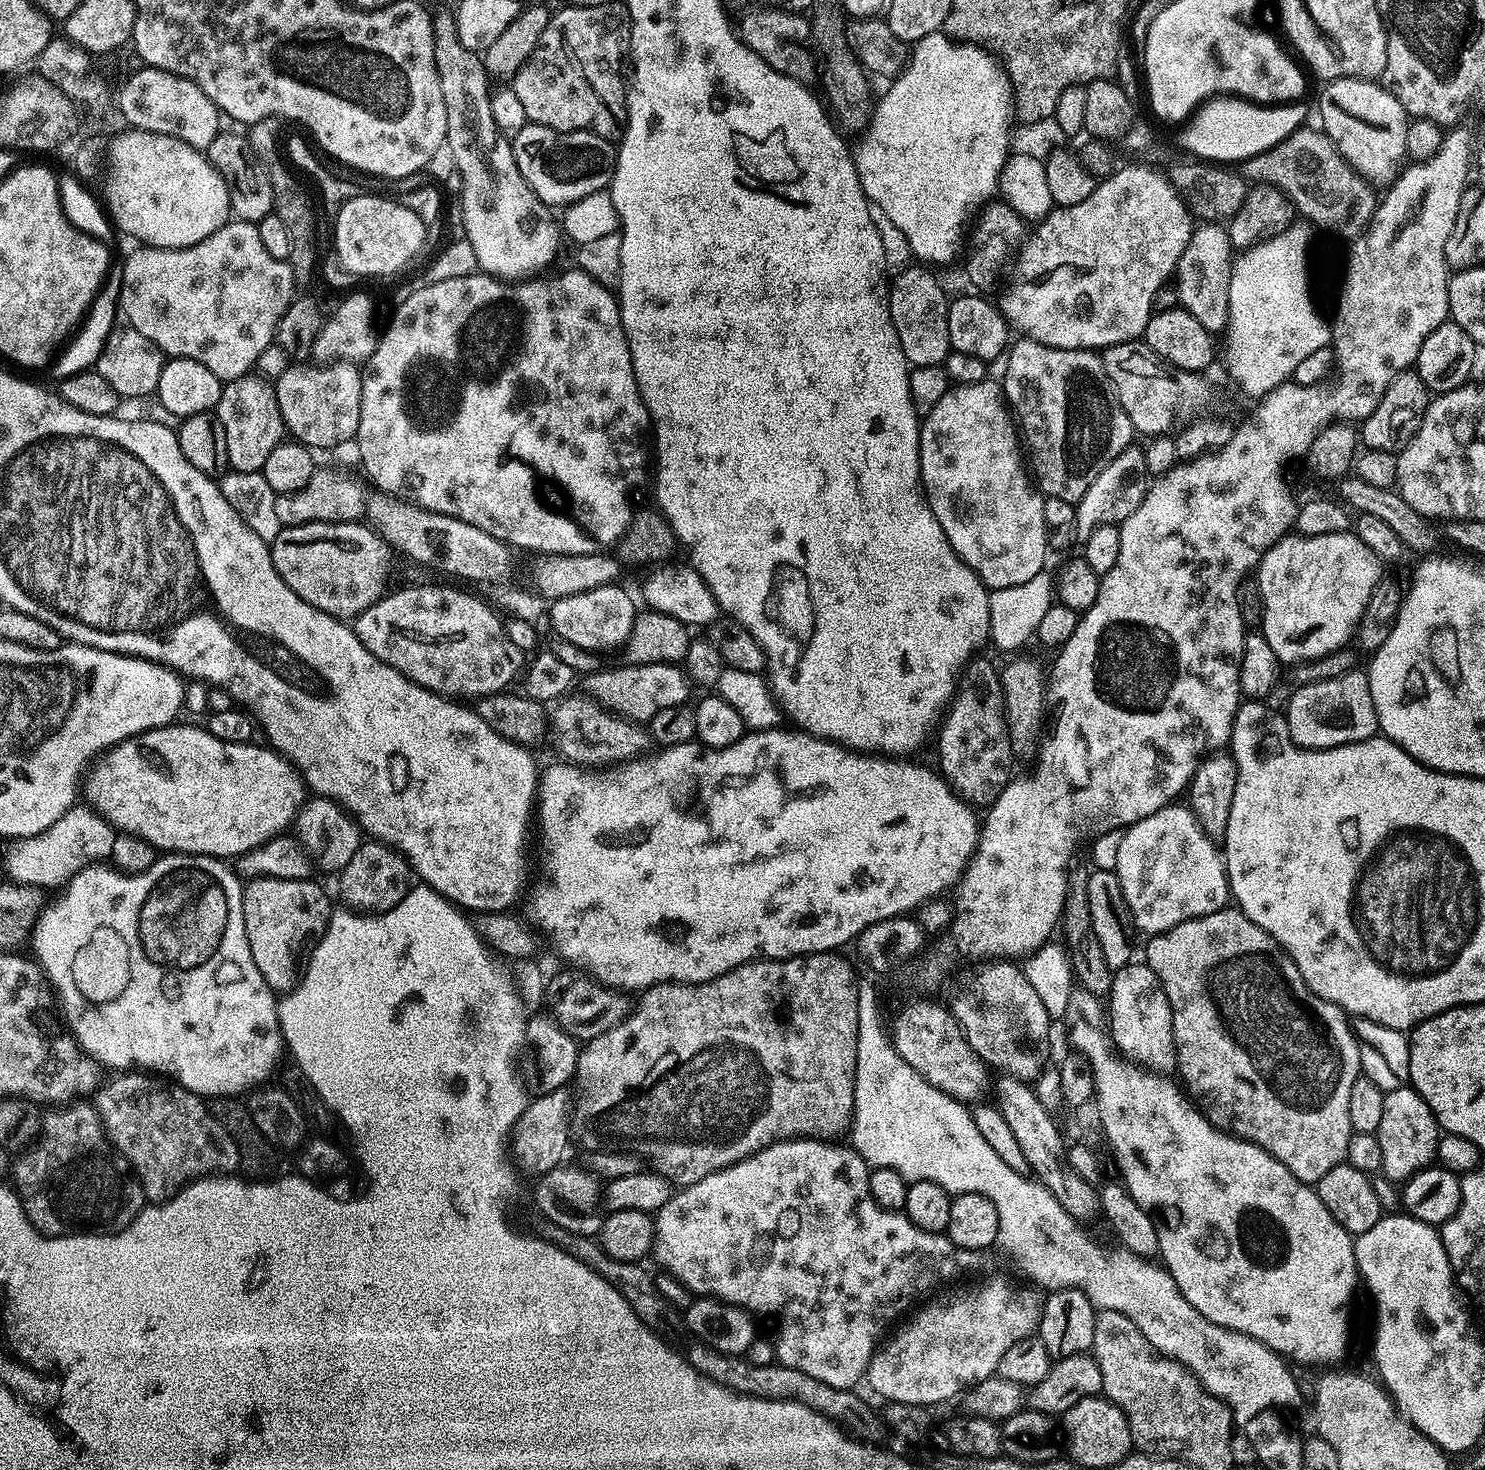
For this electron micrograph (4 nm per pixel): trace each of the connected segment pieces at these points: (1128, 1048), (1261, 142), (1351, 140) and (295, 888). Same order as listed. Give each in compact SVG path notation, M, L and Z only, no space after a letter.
M1129 962L1124 968L1115 969L1112 973L1112 989L1106 997L1106 1016L1110 1021L1110 1040L1115 1051L1131 1063L1157 1074L1168 1074L1176 1068L1176 1043L1174 1042L1174 1026L1172 1025L1172 1007L1166 998L1166 990L1150 970L1147 963Z
M1217 97L1196 110L1180 134L1180 144L1197 159L1214 164L1236 164L1286 139L1307 121L1307 114L1304 102L1260 105L1239 97Z
M1342 78L1330 80L1320 92L1322 131L1336 144L1344 160L1373 186L1391 185L1400 175L1408 151L1406 130L1410 117L1402 102L1385 90L1383 83Z
M263 876L243 885L242 914L250 954L254 954L254 966L258 966L258 974L266 978L273 993L287 994L300 983L306 953L328 928L328 896L314 881Z

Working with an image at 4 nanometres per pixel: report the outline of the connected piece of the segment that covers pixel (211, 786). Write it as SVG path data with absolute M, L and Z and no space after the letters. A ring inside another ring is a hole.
M170 722L165 728L150 728L147 732L140 732L136 736L129 736L120 744L113 744L99 757L100 761L93 763L87 769L88 781L83 781L82 796L87 806L97 812L106 823L112 825L117 833L137 836L146 842L150 842L157 850L163 850L168 854L199 854L202 856L215 856L217 858L235 858L252 848L256 848L262 842L274 838L283 833L284 828L293 823L296 813L300 811L306 799L306 785L299 772L293 768L292 763L284 759L279 752L271 747L258 747L250 743L235 744L234 742L222 742L210 734L207 727L195 728L192 724L180 724Z

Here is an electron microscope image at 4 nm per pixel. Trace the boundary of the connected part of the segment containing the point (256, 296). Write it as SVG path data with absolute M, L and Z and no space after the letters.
M233 219L218 230L214 230L214 234L202 238L202 242L198 242L189 248L136 246L136 249L125 258L124 268L119 269L119 274L120 302L118 308L123 319L124 316L128 319L125 320L127 327L138 330L138 334L142 334L142 338L150 338L150 342L158 345L165 357L202 362L202 366L206 366L206 370L210 370L210 374L214 374L221 382L236 380L239 376L247 376L255 369L258 354L262 354L262 350L266 350L266 346L270 346L276 340L276 327L280 325L280 319L288 312L288 308L294 299L294 293L298 288L297 282L292 276L292 267L288 265L287 260L274 258L265 246L262 246L262 238L258 234L256 224L237 219Z

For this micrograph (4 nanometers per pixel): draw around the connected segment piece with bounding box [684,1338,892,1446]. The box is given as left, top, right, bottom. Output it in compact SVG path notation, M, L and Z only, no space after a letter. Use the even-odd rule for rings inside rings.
M695 1338L689 1341L686 1350L684 1349L685 1360L705 1379L712 1380L733 1392L758 1397L760 1400L798 1401L843 1425L849 1435L861 1443L878 1446L885 1443L884 1440L888 1436L891 1437L891 1429L885 1424L883 1417L877 1411L875 1413L856 1395L858 1393L851 1389L829 1386L826 1382L803 1373L802 1370L794 1370L793 1367L786 1367L779 1362L770 1366L754 1366L745 1357L724 1355Z

